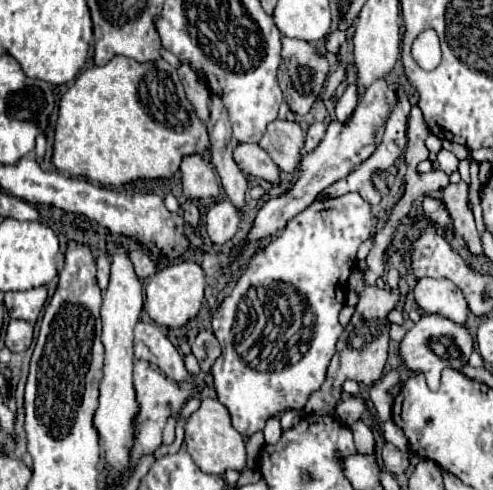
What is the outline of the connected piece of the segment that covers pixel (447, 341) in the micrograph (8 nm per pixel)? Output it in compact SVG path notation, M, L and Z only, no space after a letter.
M423 314L421 320L399 342L397 358L407 370L425 374L429 388L435 390L435 388L439 388L441 370L445 366L449 366L449 368L465 366L471 352L473 352L473 340L471 340L465 326L457 326L451 320L447 320L443 316L437 316L437 314Z

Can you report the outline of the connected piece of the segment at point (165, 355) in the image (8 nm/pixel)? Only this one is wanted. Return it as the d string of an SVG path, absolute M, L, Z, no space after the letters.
M137 322L135 326L135 358L157 364L169 378L177 382L191 376L183 364L183 356L151 322Z

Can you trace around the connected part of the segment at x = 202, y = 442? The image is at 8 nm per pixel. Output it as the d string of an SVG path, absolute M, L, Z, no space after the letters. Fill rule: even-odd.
M205 398L201 400L199 410L187 420L185 424L185 442L187 450L193 458L193 462L205 472L205 474L225 474L227 470L241 472L247 464L247 450L243 436L233 428L231 416L219 400Z

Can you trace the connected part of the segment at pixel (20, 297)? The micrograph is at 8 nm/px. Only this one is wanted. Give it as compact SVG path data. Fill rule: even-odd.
M31 288L23 292L7 292L5 294L5 306L9 310L11 318L21 318L27 322L35 322L45 306L47 300L47 288Z

